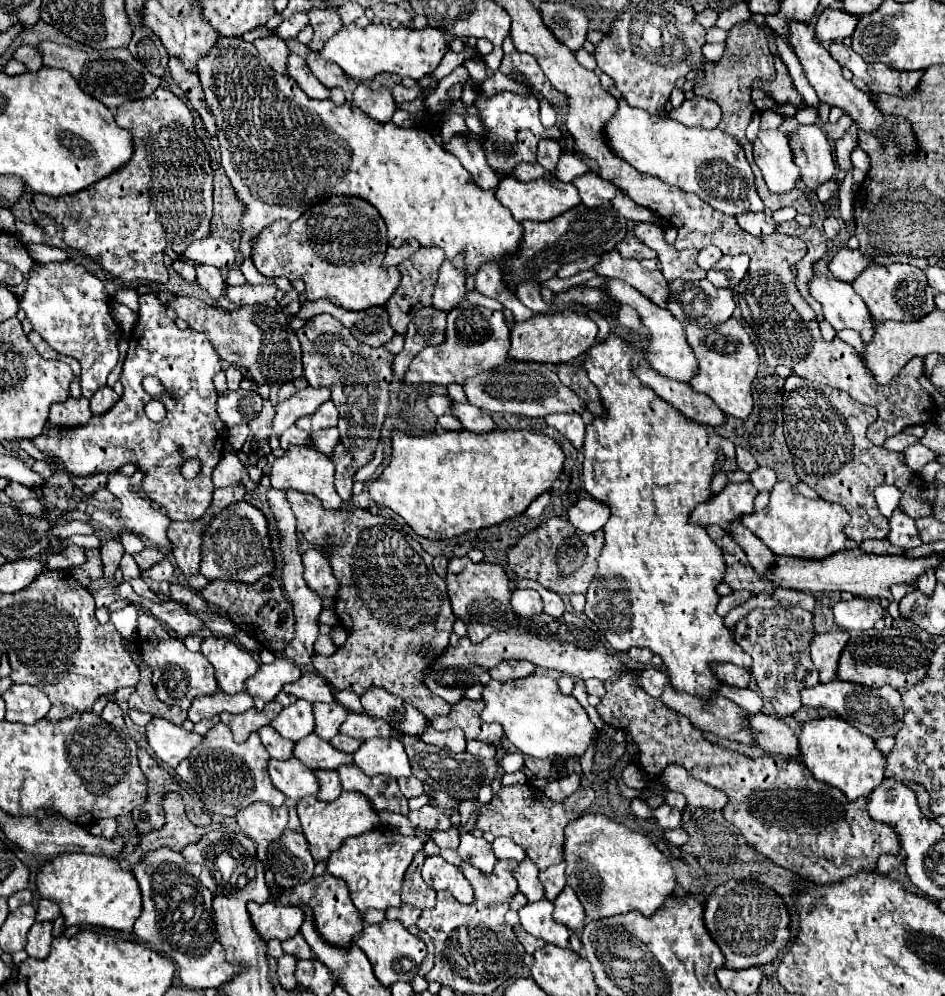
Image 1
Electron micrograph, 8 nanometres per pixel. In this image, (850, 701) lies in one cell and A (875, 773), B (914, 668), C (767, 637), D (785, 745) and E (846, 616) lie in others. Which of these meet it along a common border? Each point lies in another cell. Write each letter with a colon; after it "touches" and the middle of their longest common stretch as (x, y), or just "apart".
A: touches (855, 728)
B: touches (866, 685)
C: touches (804, 689)
D: apart
E: apart

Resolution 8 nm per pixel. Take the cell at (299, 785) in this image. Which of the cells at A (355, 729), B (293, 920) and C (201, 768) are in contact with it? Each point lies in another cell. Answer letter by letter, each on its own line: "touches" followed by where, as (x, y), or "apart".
A: apart
B: apart
C: touches (271, 781)

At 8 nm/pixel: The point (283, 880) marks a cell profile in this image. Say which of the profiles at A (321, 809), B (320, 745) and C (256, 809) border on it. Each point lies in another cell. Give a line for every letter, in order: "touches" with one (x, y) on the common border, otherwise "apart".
A: touches (304, 836)
B: apart
C: touches (279, 840)

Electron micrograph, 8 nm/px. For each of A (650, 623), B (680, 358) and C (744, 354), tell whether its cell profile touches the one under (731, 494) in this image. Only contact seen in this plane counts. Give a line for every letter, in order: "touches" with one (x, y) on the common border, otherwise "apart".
A: touches (693, 509)
B: apart
C: apart

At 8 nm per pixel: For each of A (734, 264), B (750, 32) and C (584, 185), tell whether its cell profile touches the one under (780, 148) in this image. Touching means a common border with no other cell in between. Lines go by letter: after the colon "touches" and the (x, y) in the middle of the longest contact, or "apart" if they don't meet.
A: apart
B: touches (763, 176)
C: apart

